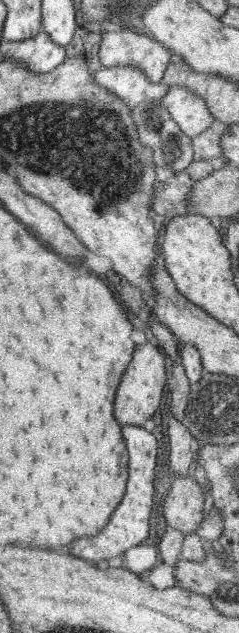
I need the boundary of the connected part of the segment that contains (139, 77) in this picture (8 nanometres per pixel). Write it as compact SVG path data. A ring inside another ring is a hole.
M113 66L98 70L94 74L94 79L98 85L106 88L111 94L117 95L117 99L122 98L132 110L139 103L160 101L169 90L164 82L153 82L147 78L145 71L132 66Z

